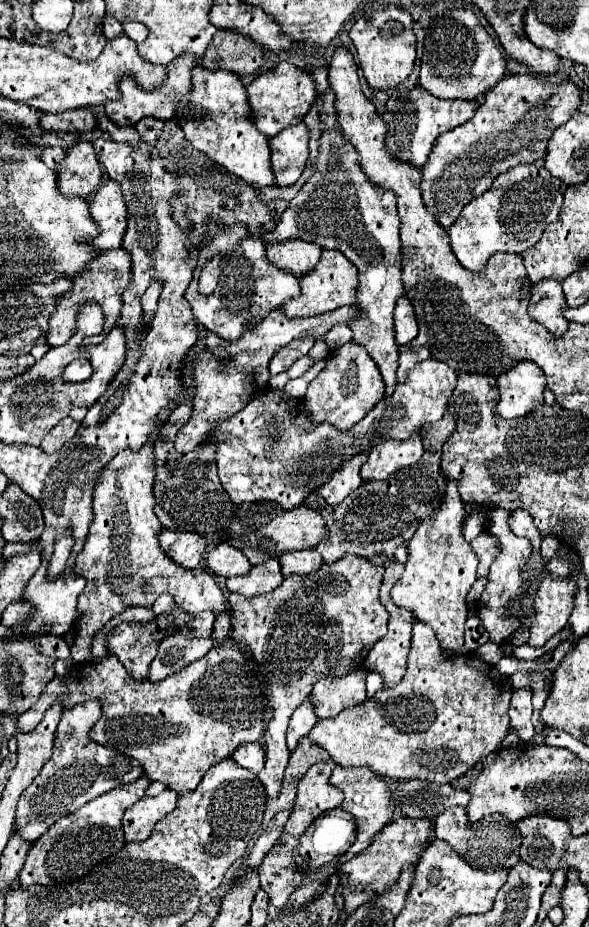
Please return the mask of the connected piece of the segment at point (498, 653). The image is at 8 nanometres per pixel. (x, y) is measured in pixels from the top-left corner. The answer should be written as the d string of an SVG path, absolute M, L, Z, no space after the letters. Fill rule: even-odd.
M488 642L488 644L484 644L484 646L480 646L480 648L476 650L476 656L482 658L484 662L488 662L488 664L496 664L496 662L504 656L504 652L500 650L498 644Z

